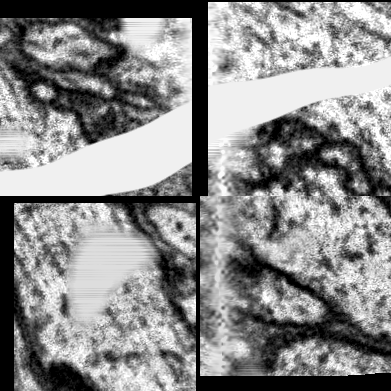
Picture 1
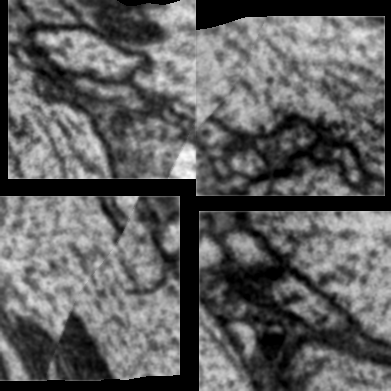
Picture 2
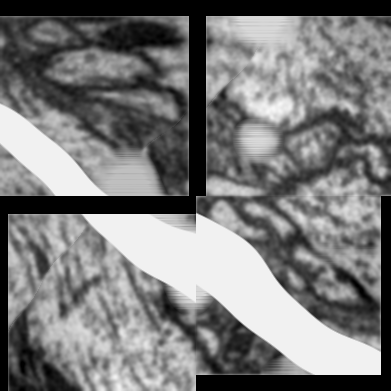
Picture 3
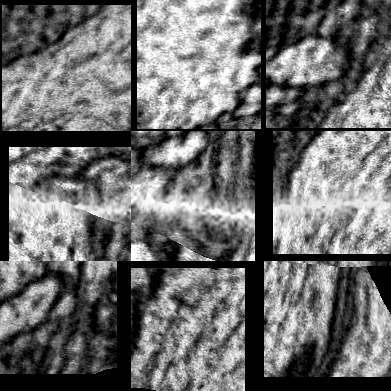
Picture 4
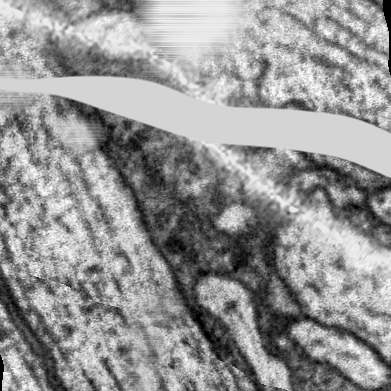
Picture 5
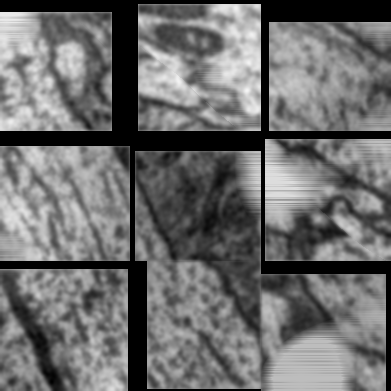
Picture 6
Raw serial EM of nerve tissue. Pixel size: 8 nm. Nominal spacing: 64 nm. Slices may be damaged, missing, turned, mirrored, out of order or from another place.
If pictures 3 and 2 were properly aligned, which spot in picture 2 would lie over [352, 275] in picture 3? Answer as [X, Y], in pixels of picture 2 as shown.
[355, 310]

